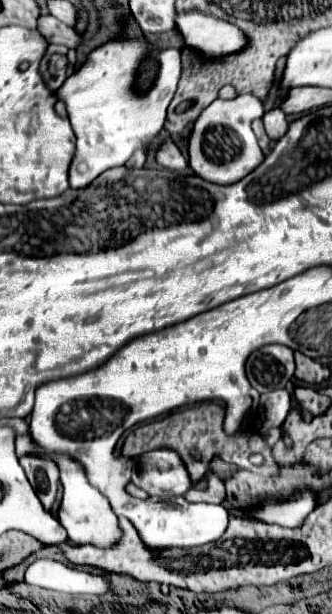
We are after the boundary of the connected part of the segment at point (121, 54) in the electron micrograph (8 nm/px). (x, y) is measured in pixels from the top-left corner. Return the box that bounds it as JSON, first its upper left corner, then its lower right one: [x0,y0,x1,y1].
[57,22,181,190]

